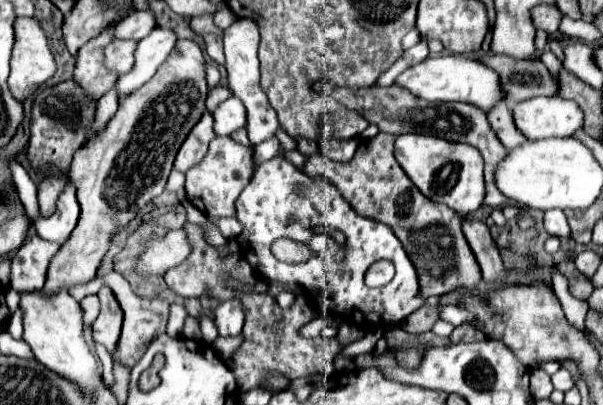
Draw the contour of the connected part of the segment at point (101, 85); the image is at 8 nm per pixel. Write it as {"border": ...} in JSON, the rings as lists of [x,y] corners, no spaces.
{"border":[[[111,27],[87,41],[79,53],[73,71],[73,81],[91,97],[91,101],[99,101],[115,83],[115,73],[107,73],[103,69],[103,47],[111,43]]]}

